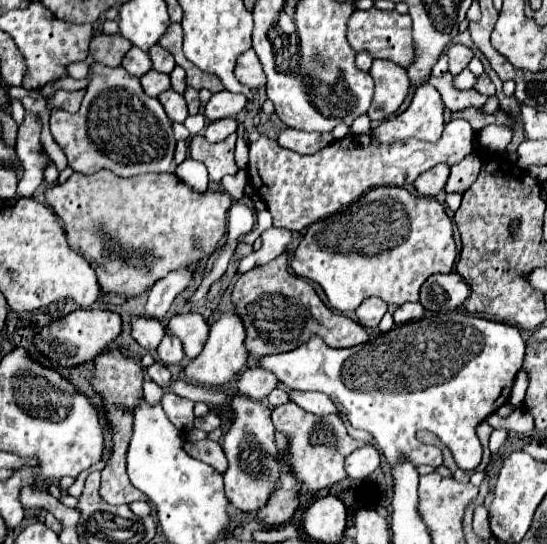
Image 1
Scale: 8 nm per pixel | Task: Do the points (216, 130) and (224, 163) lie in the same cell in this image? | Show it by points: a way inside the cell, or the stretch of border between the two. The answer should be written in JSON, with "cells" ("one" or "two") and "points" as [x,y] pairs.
{"cells":"two","points":[[202,133],[205,136],[205,139],[207,139],[207,141],[210,141],[211,143],[224,141],[233,133],[236,133]]}

